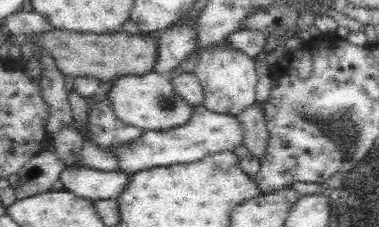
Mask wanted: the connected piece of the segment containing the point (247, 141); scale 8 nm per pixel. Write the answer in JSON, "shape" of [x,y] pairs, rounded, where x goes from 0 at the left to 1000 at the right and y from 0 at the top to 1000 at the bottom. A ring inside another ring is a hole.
{"shape":[[[675,445],[625,507],[641,568],[644,643],[662,687],[683,705],[702,687],[710,608],[697,489],[681,476],[686,454]]]}

